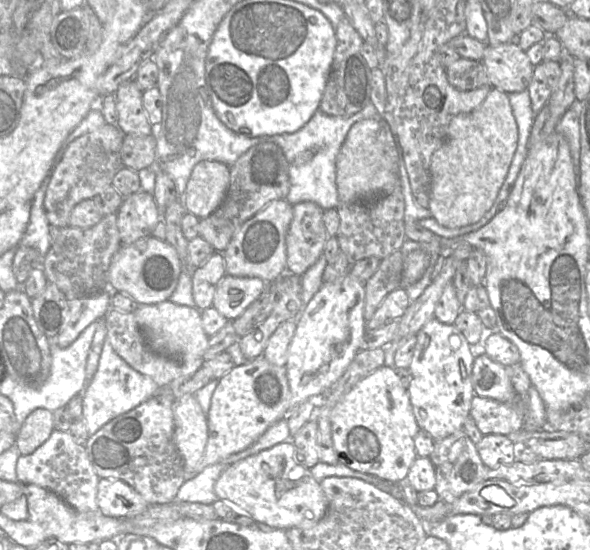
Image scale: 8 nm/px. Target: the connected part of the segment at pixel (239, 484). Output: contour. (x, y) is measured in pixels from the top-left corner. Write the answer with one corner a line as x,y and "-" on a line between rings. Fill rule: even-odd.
285,441
229,465
215,483
218,499
272,529
313,527
326,515
328,500
310,470
295,461
295,452
292,441

